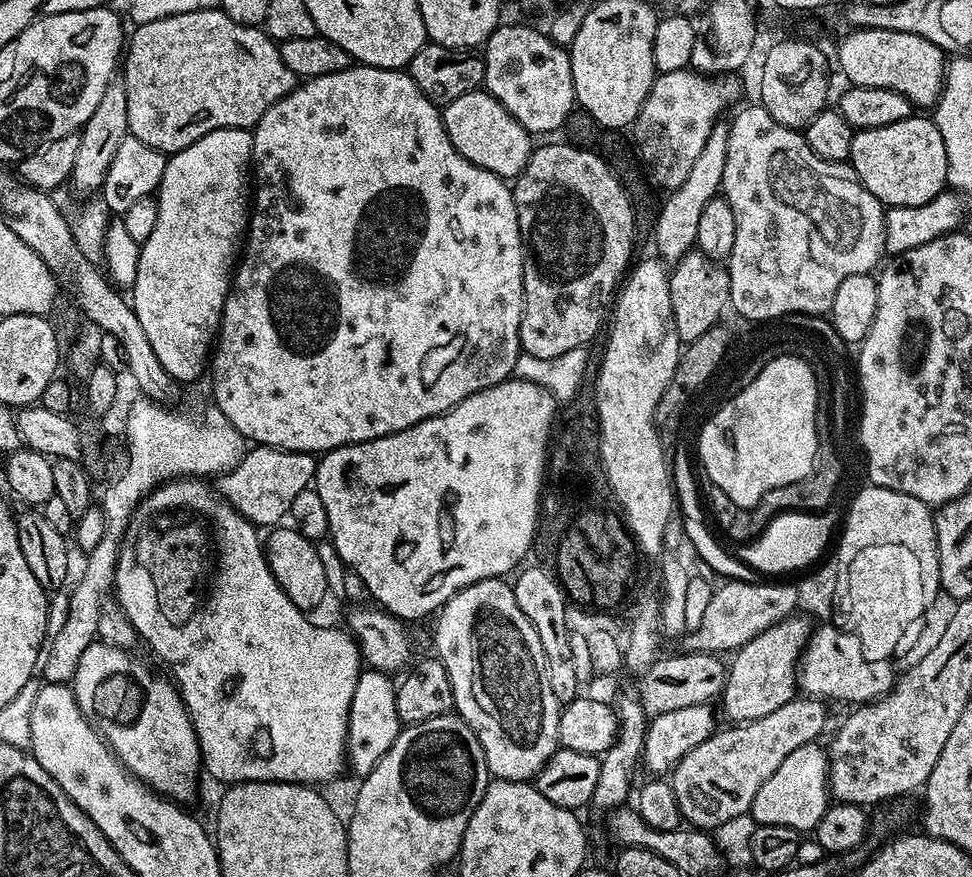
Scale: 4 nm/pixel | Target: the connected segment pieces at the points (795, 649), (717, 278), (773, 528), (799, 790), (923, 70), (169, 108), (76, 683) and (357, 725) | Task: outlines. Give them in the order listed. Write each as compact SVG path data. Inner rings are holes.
M793 614L762 634L750 638L741 648L737 648L726 668L726 679L722 701L724 716L728 722L761 720L766 714L774 714L778 706L797 699L798 669L812 633L807 617Z
M698 250L687 252L681 260L675 261L668 285L670 306L674 306L674 326L678 326L681 341L691 342L702 338L706 330L717 327L719 320L716 319L723 314L724 308L726 312L729 307L730 278L727 267Z
M834 508L815 513L785 512L776 516L755 539L747 541L748 544L737 550L736 556L745 565L764 576L792 572L808 565L811 567L825 550L832 530L839 520L840 514L838 516Z
M819 743L798 746L766 782L762 782L762 790L754 794L754 802L750 816L756 819L757 825L786 826L801 834L811 833L818 826L822 814L826 814L830 803L828 786L828 754Z
M858 28L847 35L840 44L840 68L849 85L894 90L920 110L931 109L936 104L944 86L946 54L934 42L926 42L918 34L877 28Z
M220 8L194 10L186 14L174 14L166 18L158 18L154 22L135 25L127 37L126 51L122 56L122 79L126 86L126 118L128 119L130 135L146 142L146 146L157 148L165 154L181 152L186 146L198 142L198 138L202 138L219 128L255 129L262 114L266 114L266 110L270 110L270 106L274 106L274 102L278 102L283 96L290 94L298 83L298 77L286 66L286 62L282 62L282 54L277 41L273 40L263 27L234 22L234 18L227 16Z
M92 643L78 660L77 670L70 681L72 693L85 718L140 783L147 784L153 792L173 802L185 802L195 794L196 783L202 777L200 739L196 737L192 720L175 683L167 675L151 676L132 655L131 651L112 645Z
M375 670L361 671L358 686L354 686L354 698L350 702L348 715L348 747L346 764L356 778L363 778L378 766L382 754L394 746L394 738L398 738L402 725L398 718L398 702L396 701L396 684L393 677L386 672Z

